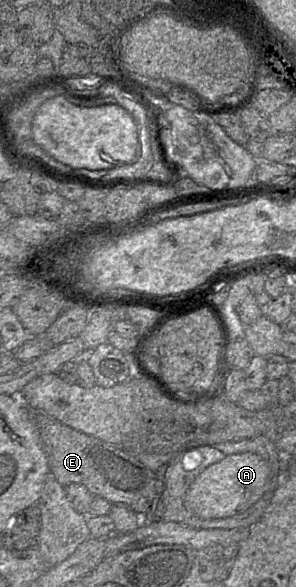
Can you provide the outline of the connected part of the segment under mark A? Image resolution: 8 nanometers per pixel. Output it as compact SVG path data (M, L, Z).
M253 453L231 454L198 474L185 493L184 503L190 512L200 518L226 518L247 510L273 486L274 467L270 462Z

